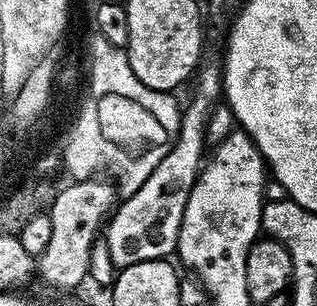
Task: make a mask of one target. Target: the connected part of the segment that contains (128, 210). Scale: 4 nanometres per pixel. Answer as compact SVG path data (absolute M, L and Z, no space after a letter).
M208 59L195 75L194 90L180 117L179 132L171 149L138 191L127 195L113 211L104 228L104 241L115 269L121 270L144 261L171 257L175 251L186 200L202 168L202 150L206 148L206 125L214 105L223 95L223 67L219 59Z

